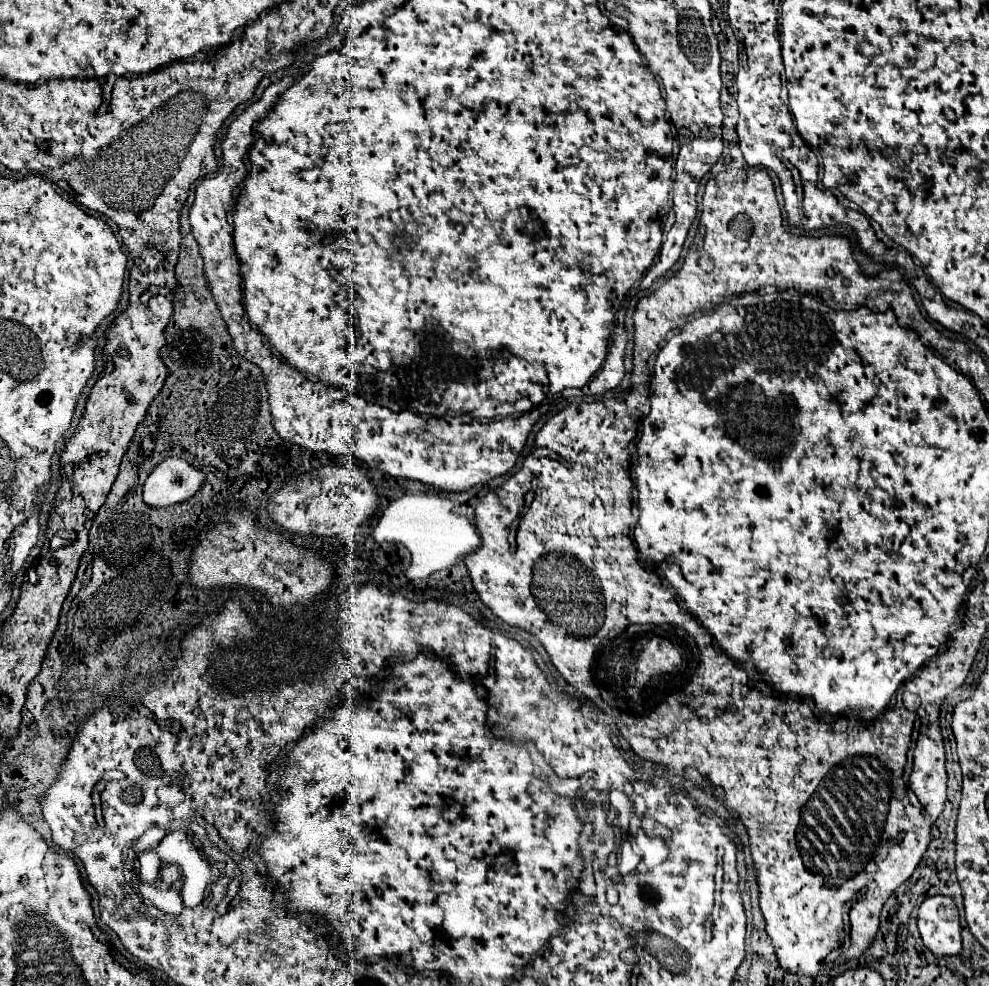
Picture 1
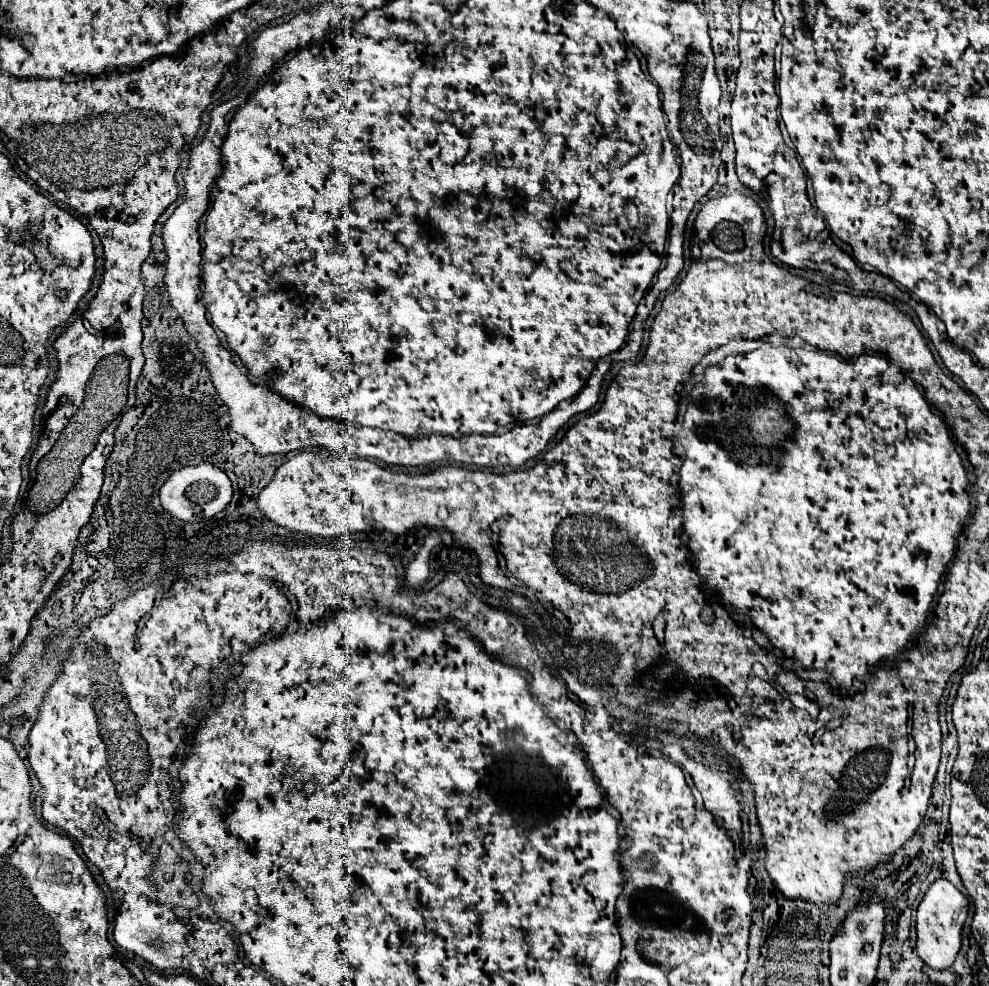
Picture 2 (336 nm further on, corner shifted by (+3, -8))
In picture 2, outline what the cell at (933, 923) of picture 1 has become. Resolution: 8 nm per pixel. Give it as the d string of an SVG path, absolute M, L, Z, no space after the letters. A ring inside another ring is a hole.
M937 879L917 909L917 953L933 969L947 969L953 965L961 949L961 929L969 913L967 897L947 879Z

